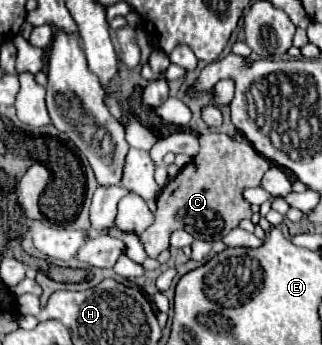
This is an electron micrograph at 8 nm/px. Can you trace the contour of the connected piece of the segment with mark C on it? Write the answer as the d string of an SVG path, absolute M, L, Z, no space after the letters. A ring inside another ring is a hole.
M208 132L200 136L200 152L186 164L180 174L162 188L158 198L158 210L154 224L140 234L140 242L148 258L158 258L168 248L168 238L174 230L186 230L196 240L222 240L240 220L250 218L250 204L242 198L242 190L248 186L260 186L264 172L270 168L270 160L260 156L248 140L236 140L228 134ZM214 176L224 176L224 204L220 188L214 186Z

